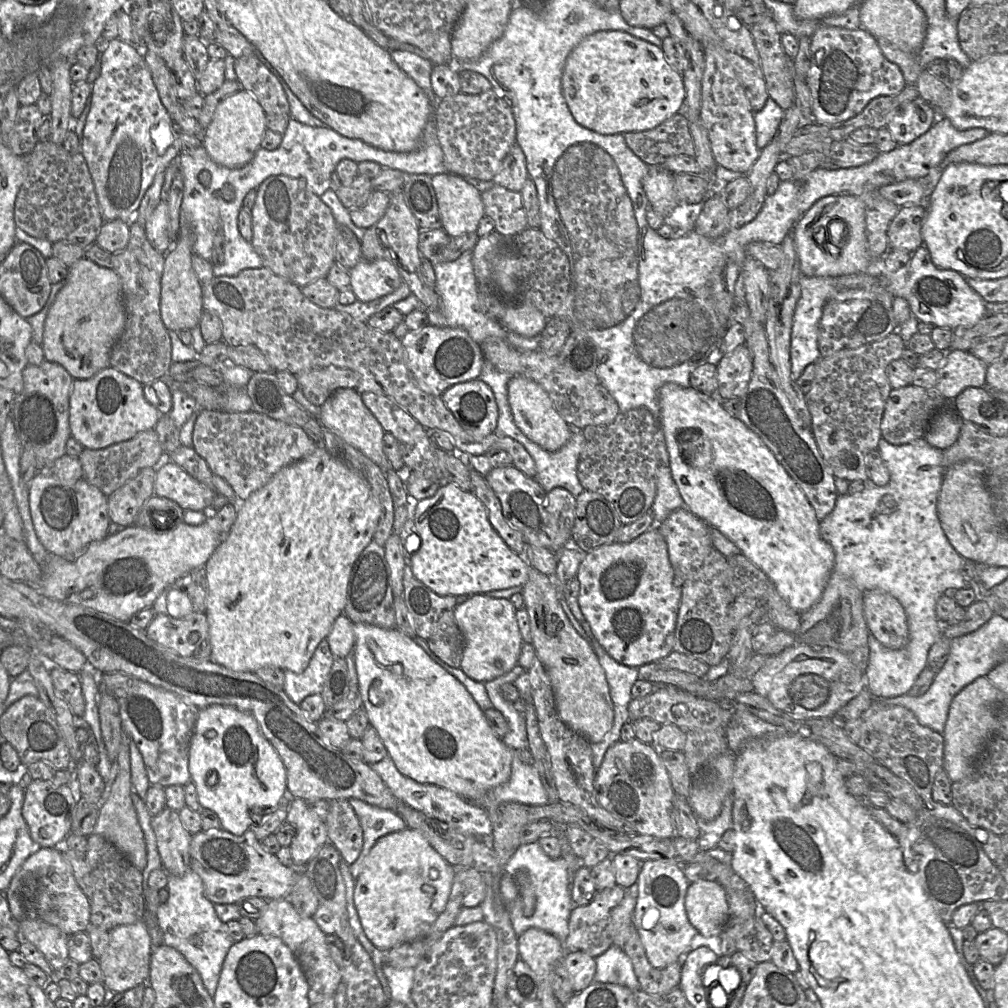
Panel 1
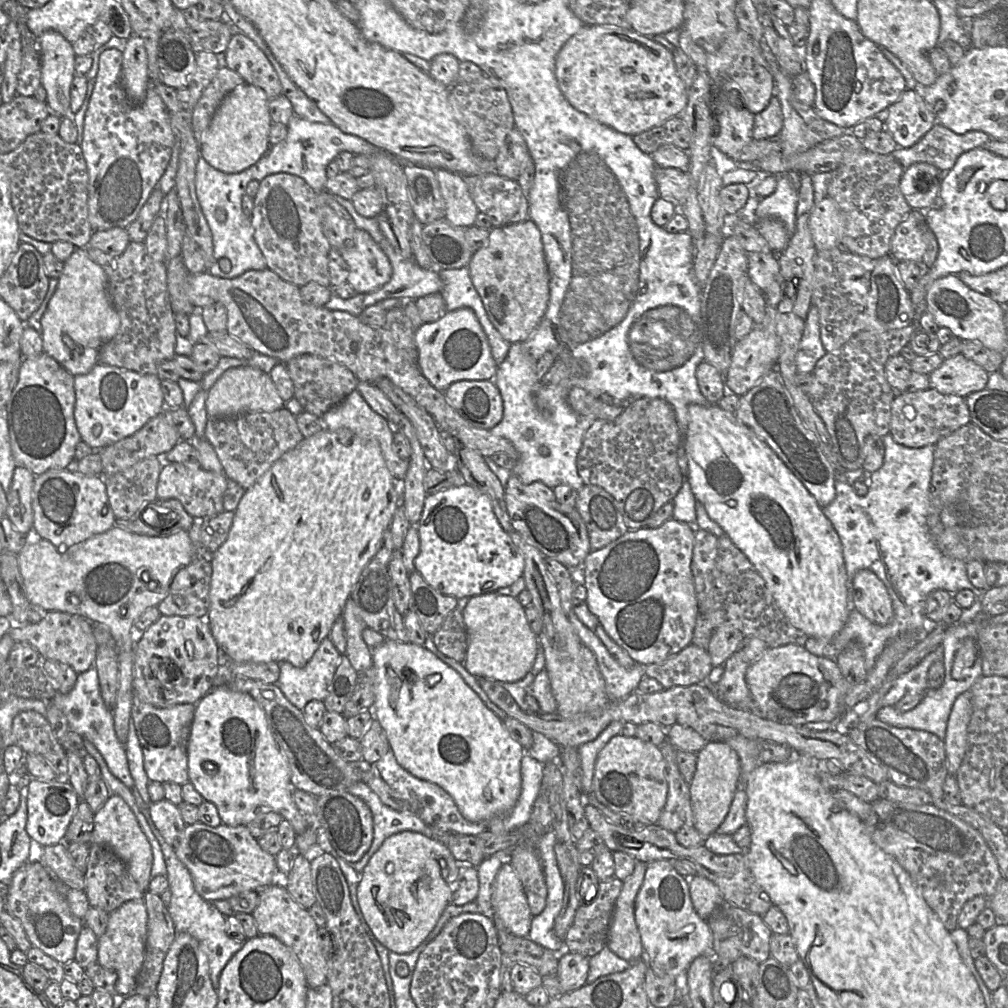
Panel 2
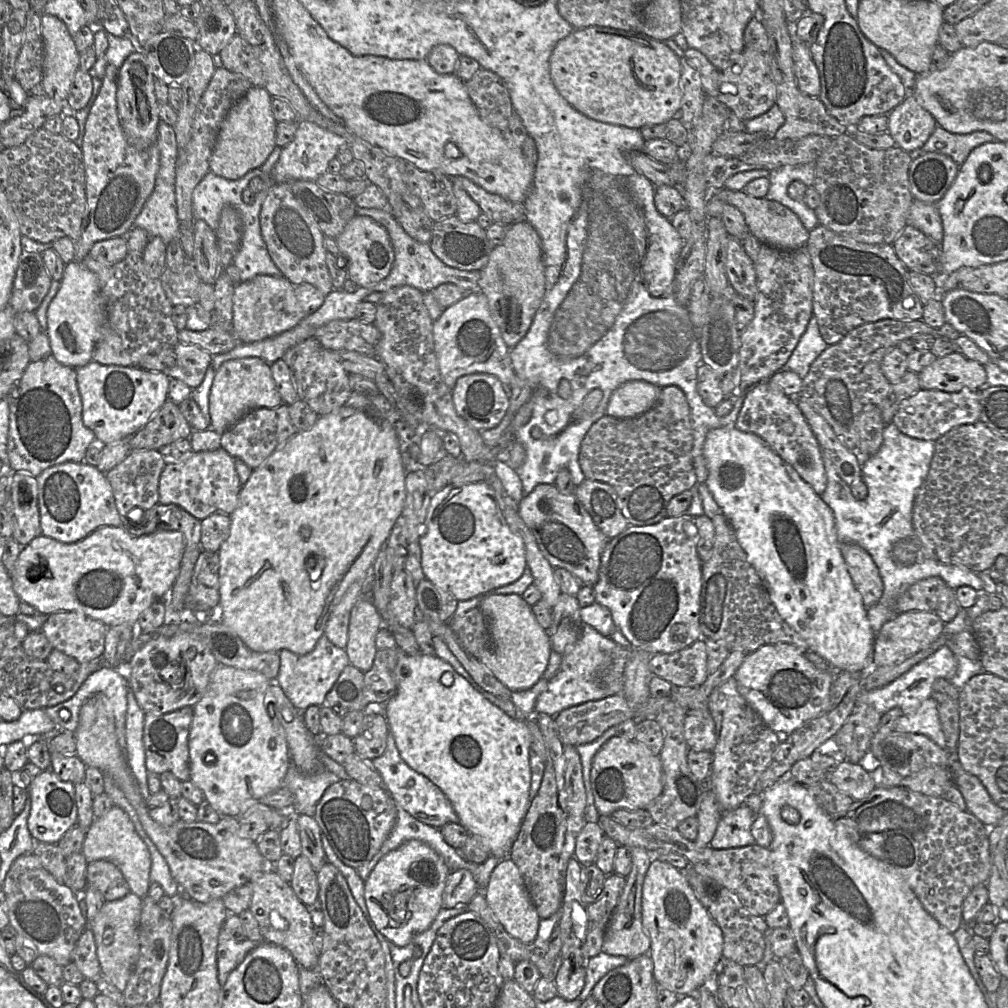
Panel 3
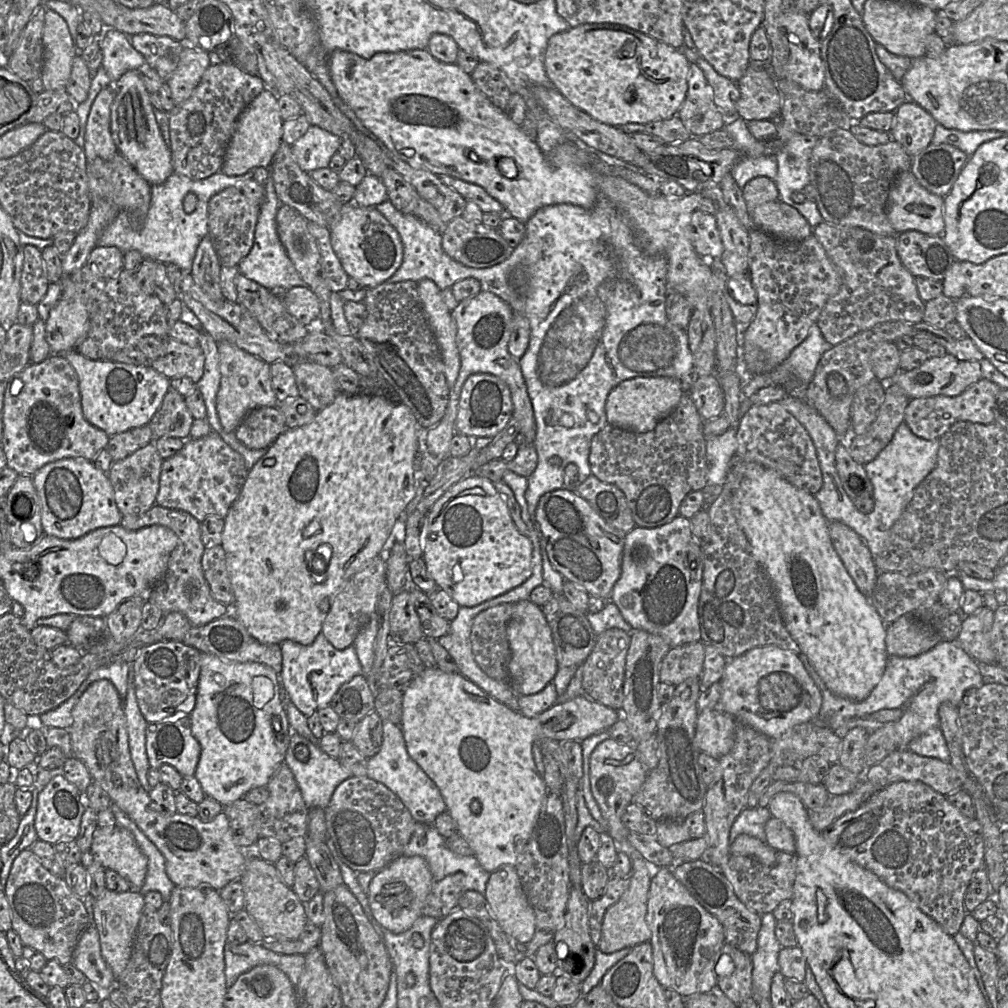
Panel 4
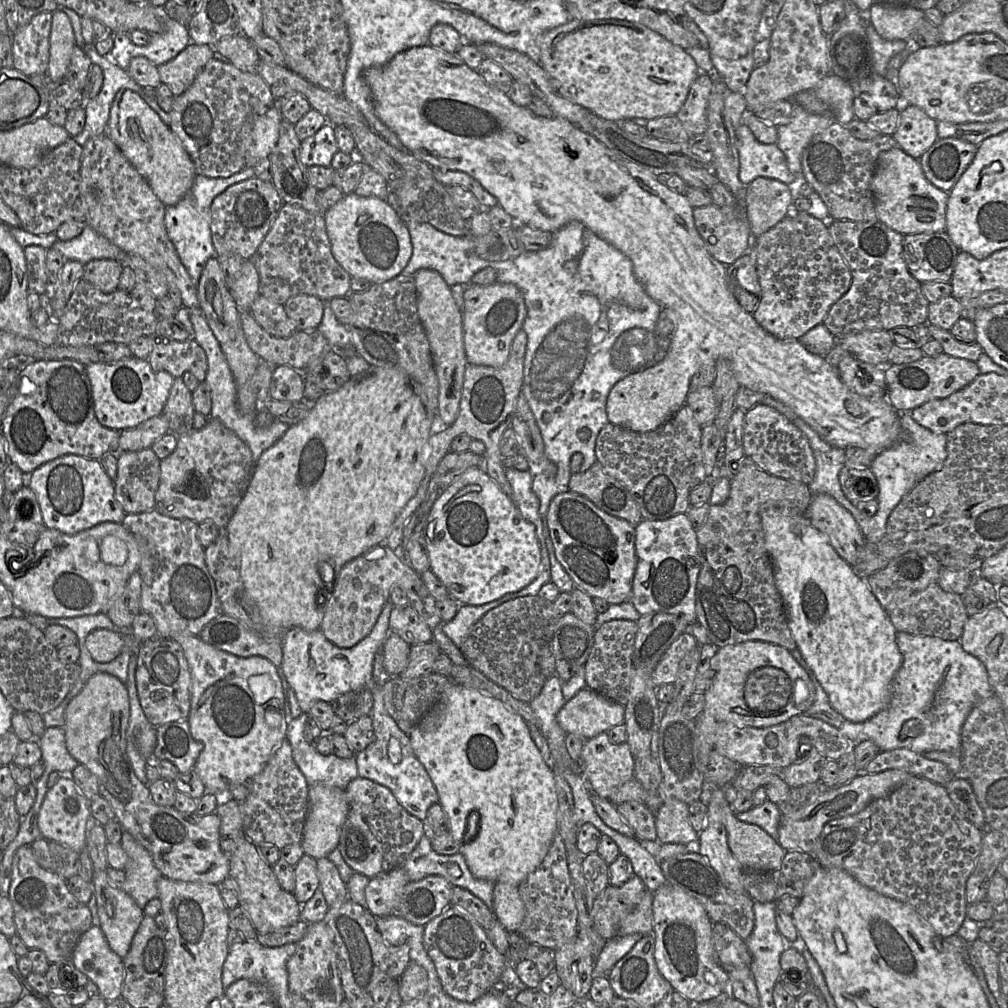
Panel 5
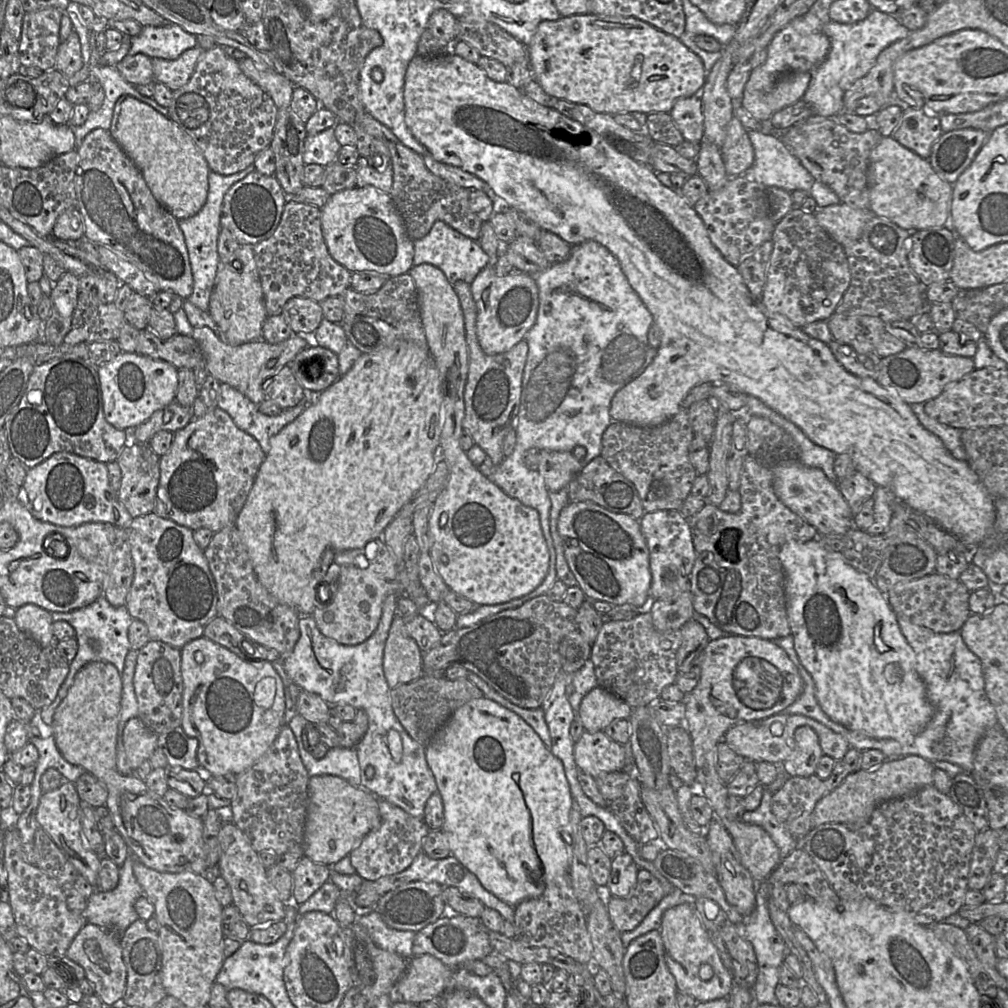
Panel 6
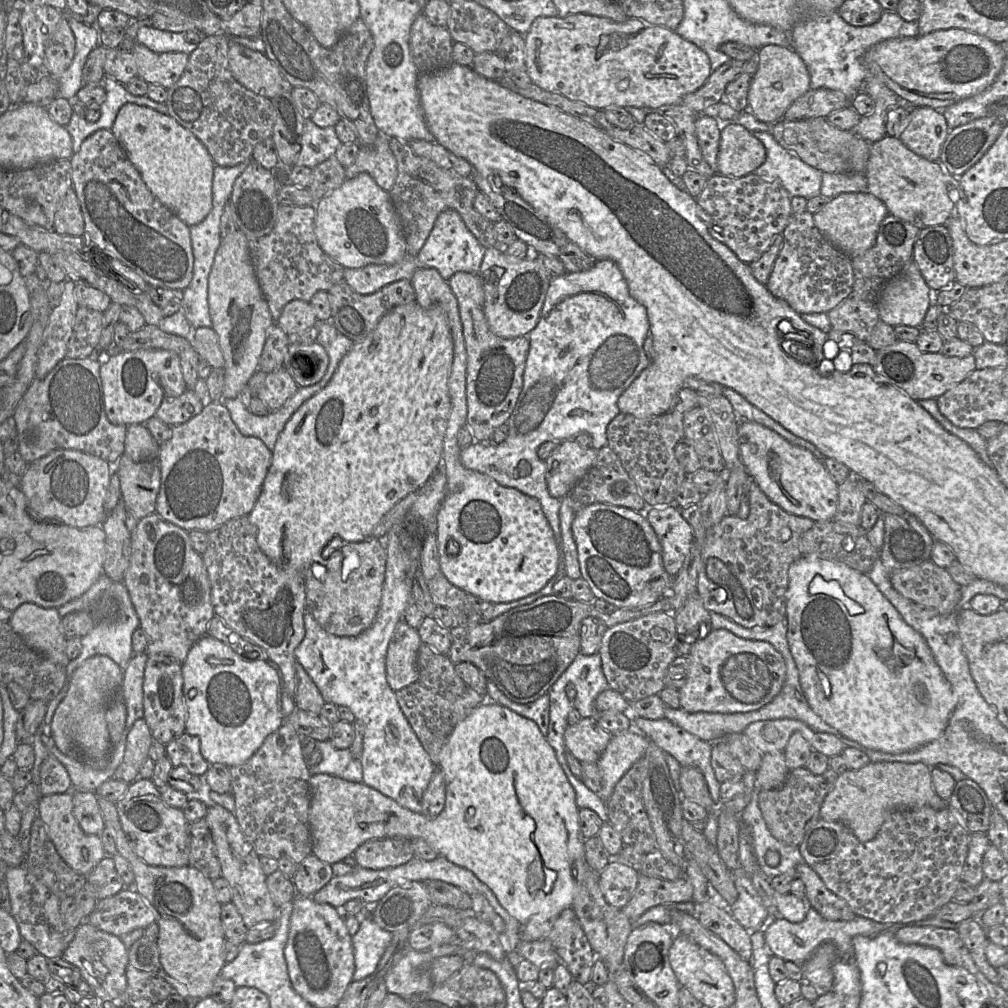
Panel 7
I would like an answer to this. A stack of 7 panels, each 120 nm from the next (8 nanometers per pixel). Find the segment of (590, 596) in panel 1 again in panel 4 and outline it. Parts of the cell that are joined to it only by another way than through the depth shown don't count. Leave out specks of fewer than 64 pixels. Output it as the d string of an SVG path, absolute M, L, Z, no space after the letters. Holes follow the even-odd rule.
M678 515L671 522L655 528L643 528L635 527L624 538L624 548L621 564L621 575L618 581L615 583L610 602L614 603L620 610L625 621L631 625L634 630L643 630L650 634L663 638L671 648L685 645L688 643L694 643L701 640L700 624L698 617L698 605L703 584L703 552L702 548L697 541L697 538L692 533L691 519Z

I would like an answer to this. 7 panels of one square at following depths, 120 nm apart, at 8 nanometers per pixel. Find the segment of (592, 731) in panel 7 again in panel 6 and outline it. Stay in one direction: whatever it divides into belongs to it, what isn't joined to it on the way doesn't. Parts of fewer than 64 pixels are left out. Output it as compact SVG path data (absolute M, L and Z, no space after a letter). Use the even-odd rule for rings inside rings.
M584 731L574 744L577 767L596 778L601 773L631 769L630 749L611 740L603 731Z

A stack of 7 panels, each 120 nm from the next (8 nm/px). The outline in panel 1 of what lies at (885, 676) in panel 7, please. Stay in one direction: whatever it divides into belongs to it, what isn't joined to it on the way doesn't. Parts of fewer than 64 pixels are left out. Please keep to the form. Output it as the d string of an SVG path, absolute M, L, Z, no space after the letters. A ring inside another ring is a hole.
M667 383L658 391L660 405L659 422L663 432L664 442L669 457L669 469L679 493L684 501L685 508L693 515L706 522L710 527L717 529L730 540L750 562L765 573L774 584L777 592L787 605L798 613L811 609L820 599L834 567L834 552L825 542L819 532L820 521L817 519L813 507L794 480L777 461L773 453L763 441L738 418L732 417L722 406L722 401L716 396L709 396L692 387L681 387L675 383Z

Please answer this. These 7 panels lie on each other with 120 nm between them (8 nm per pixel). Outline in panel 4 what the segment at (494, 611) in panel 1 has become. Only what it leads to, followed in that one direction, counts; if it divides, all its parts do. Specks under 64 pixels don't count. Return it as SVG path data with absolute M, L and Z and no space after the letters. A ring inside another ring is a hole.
M529 600L513 604L513 611L507 625L507 637L511 649L509 674L513 687L519 696L528 696L542 691L558 670L555 645L550 623L547 622L540 606Z

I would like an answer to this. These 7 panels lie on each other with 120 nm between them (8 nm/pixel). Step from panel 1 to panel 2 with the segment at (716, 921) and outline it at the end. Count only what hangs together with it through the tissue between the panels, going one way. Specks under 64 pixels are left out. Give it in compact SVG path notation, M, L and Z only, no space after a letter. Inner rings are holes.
M700 875L689 878L689 892L695 911L706 921L713 911L725 901L719 887Z

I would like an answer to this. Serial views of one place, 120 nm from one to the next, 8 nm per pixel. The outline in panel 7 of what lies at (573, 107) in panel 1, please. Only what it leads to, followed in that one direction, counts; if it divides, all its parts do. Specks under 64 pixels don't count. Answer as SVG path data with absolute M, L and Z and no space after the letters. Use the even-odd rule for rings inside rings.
M589 14L539 17L524 36L525 70L539 88L589 107L660 109L680 103L711 75L708 55L676 31L638 18L615 22Z

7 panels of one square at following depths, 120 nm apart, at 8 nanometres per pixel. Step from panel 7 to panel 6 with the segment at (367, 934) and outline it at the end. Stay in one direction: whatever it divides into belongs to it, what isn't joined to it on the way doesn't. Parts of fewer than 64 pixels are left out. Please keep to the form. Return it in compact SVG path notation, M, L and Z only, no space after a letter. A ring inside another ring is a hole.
M375 910L358 916L357 922L366 929L372 941L381 949L396 953L407 960L413 957L412 946L416 932L387 926Z

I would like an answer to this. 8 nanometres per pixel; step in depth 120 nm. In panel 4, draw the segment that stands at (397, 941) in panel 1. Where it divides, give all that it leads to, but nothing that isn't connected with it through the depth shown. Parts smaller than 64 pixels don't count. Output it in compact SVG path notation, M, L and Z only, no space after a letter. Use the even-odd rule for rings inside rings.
M398 856L376 872L369 884L368 903L373 917L394 934L405 932L422 916L422 908L434 882L423 857Z

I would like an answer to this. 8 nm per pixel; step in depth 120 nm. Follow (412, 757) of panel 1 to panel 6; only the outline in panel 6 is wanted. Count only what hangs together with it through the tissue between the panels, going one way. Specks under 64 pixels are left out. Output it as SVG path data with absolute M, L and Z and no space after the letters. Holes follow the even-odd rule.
M596 687L587 693L581 701L576 717L585 731L603 731L616 719L629 719L634 708L613 693ZM485 696L471 700L459 707L448 722L439 729L425 747L425 753L428 766L435 777L438 791L442 797L444 823L441 831L448 838L451 855L456 857L465 868L473 873L487 891L494 894L501 901L515 907L524 900L541 896L552 880L557 876L564 875L565 872L567 873L567 844L562 837L562 831L567 827L570 820L572 808L570 786L561 760L553 755L535 730L524 719Z

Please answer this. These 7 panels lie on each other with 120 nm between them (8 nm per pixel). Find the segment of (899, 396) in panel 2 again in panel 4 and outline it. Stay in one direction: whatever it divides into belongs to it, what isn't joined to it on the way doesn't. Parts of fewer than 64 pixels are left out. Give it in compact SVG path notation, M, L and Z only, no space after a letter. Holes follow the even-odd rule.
M981 378L957 396L938 395L913 398L905 409L904 422L913 434L926 440L939 439L954 423L959 421L991 424L995 421L994 408L1001 390L996 383Z

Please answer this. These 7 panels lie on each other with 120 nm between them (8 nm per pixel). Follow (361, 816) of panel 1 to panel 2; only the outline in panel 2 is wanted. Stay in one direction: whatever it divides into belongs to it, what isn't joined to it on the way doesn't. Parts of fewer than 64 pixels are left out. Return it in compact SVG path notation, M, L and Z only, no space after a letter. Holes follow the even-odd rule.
M363 781L356 782L348 792L361 798L370 808L373 815L374 835L368 851L352 867L361 874L370 858L389 836L402 832L414 831L432 838L431 828L412 811L396 811L385 805L378 795Z

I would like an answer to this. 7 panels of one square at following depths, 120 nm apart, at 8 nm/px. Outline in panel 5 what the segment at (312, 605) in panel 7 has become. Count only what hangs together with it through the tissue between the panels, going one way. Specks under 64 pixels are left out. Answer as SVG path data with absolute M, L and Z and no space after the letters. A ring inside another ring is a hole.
M378 544L364 554L347 562L335 577L335 568L331 566L332 581L326 582L327 606L324 609L320 630L325 637L339 648L352 648L368 636L387 602L393 587L402 588L422 620L434 630L443 622L437 610L436 601L423 583L420 575L399 554L386 544Z

